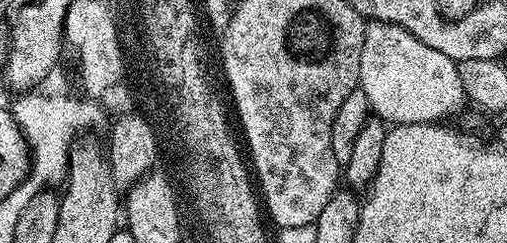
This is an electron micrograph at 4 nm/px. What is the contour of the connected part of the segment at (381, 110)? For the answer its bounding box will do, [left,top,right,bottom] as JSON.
[358,21,466,125]

